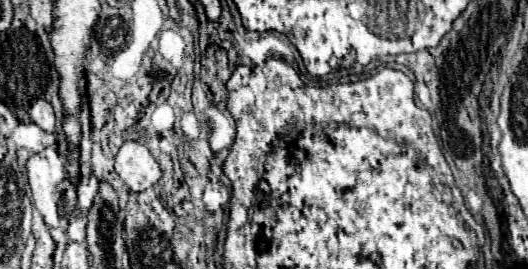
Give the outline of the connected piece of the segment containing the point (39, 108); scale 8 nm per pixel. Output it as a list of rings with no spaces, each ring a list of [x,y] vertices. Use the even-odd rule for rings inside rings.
[[[36,100],[32,104],[32,108],[28,110],[30,118],[34,124],[38,124],[42,130],[46,132],[56,132],[56,116],[54,116],[54,108],[50,102],[46,100]]]

